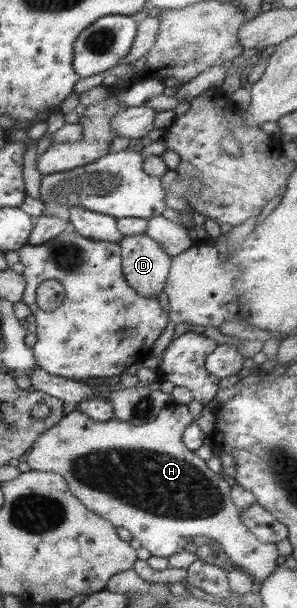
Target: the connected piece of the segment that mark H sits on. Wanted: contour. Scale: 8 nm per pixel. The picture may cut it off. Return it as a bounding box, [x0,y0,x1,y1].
[22,403,278,581]

